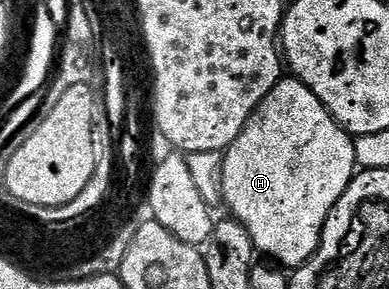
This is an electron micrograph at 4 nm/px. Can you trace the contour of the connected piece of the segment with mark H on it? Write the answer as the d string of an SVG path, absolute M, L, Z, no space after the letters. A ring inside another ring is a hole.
M286 77L277 83L251 115L242 136L225 152L230 163L220 163L222 195L230 206L229 214L250 234L255 248L270 258L267 260L283 268L297 269L314 256L330 210L356 174L354 145L355 140L342 124L334 120L329 109L296 77Z

